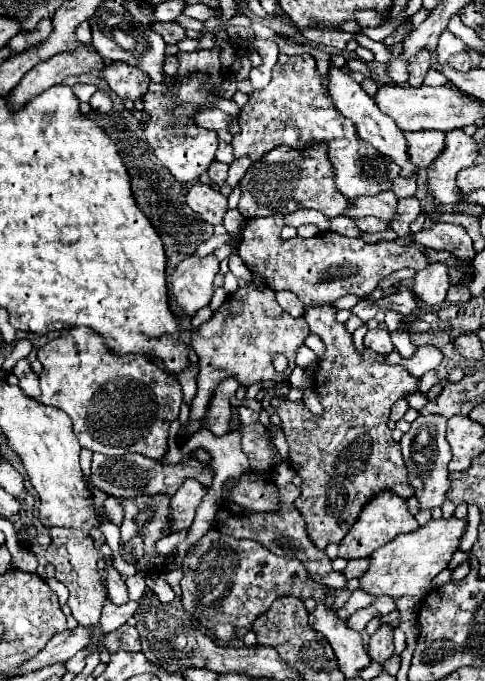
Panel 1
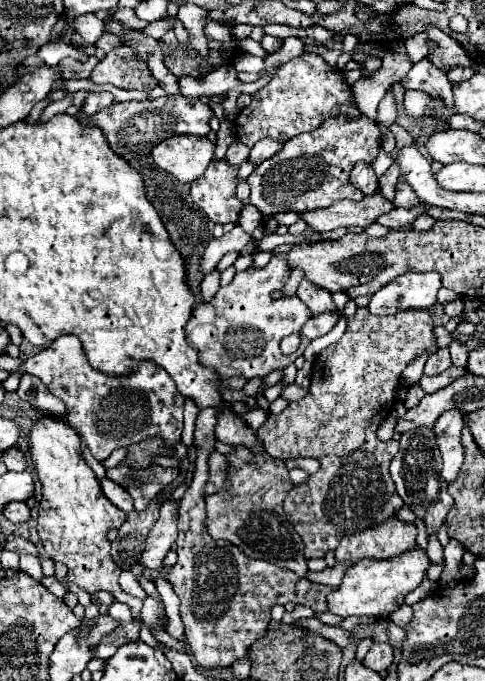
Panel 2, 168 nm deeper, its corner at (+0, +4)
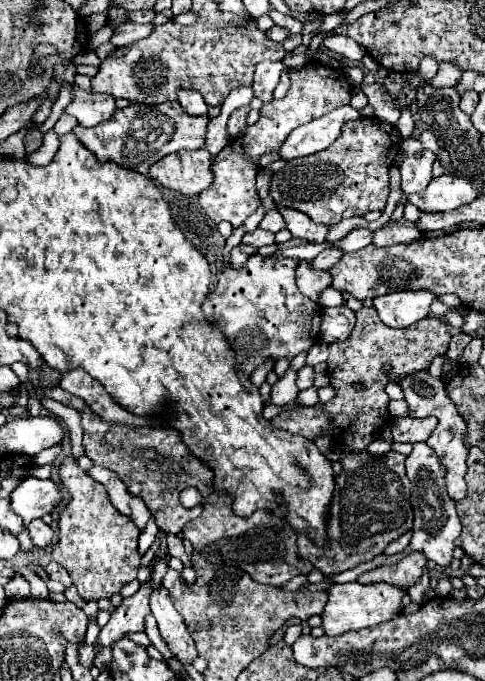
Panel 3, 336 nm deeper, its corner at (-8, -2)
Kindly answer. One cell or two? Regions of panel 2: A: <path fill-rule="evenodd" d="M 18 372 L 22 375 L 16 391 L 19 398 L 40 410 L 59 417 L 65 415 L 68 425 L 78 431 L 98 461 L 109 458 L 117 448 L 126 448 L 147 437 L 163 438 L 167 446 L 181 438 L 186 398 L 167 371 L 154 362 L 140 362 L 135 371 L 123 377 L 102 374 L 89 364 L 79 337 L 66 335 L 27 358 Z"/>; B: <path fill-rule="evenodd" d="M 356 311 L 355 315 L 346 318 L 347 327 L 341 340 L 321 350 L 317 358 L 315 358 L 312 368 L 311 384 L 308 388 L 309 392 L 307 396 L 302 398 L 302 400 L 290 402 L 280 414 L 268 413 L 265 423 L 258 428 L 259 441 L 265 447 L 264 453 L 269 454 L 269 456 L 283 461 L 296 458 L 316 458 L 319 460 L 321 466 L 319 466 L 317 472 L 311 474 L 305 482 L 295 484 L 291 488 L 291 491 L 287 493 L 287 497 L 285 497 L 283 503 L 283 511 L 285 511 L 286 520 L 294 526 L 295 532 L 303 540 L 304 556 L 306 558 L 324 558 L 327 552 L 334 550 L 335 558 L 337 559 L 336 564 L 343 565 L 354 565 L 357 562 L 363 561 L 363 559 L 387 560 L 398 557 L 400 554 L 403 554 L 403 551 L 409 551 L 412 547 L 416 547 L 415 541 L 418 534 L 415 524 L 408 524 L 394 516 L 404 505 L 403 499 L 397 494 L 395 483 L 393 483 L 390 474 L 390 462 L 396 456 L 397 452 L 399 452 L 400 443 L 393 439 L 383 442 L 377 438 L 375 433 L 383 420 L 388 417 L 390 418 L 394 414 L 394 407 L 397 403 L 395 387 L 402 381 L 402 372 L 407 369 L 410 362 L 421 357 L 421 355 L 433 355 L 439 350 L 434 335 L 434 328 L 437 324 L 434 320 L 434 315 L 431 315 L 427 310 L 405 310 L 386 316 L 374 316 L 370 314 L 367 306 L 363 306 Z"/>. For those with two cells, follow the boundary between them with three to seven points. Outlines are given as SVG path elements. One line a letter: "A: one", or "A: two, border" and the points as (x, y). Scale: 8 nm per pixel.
A: two, border (22, 375), (29, 373), (38, 377), (66, 405), (65, 415)
B: two, border (393, 516), (378, 525), (344, 536), (334, 550)

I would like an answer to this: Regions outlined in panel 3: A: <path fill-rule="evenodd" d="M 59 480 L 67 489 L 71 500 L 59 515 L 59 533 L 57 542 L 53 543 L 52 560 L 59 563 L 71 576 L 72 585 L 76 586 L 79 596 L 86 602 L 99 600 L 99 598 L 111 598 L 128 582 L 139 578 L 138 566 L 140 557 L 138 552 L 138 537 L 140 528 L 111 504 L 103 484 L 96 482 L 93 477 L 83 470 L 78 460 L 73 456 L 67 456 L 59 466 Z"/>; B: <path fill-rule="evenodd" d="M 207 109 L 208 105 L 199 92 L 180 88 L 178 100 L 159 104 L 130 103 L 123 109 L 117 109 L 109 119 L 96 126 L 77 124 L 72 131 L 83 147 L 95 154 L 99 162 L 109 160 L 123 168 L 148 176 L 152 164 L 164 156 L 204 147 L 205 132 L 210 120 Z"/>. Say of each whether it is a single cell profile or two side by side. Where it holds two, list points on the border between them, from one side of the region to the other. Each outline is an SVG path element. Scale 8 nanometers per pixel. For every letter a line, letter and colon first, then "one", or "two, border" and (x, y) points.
A: one
B: two, border (178, 100), (182, 108), (192, 115), (208, 114)

